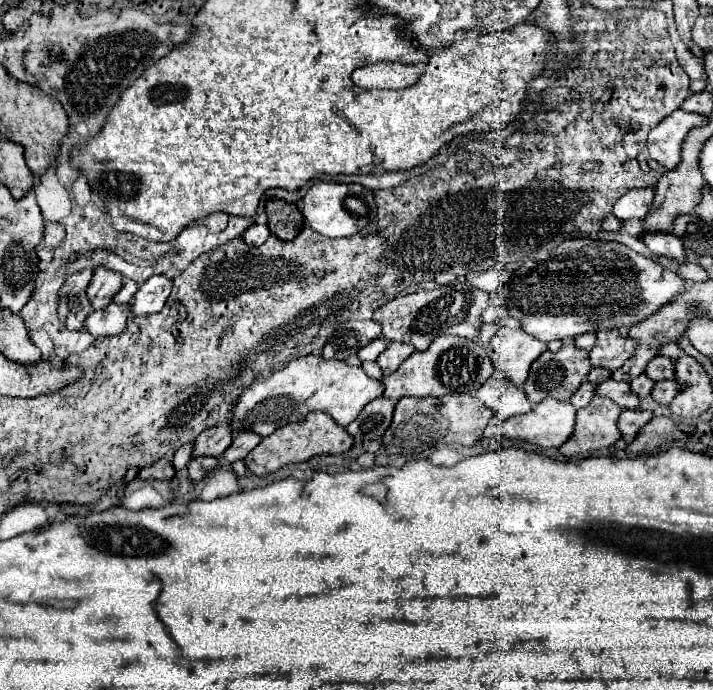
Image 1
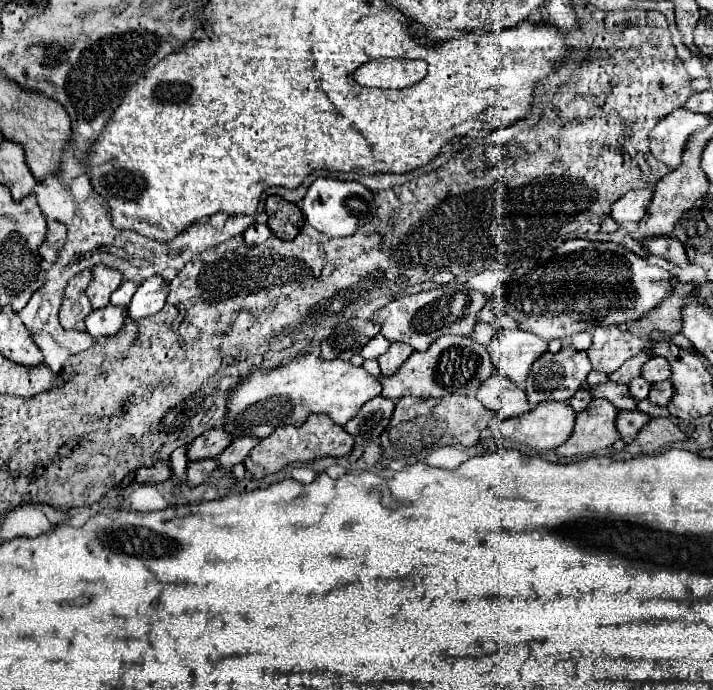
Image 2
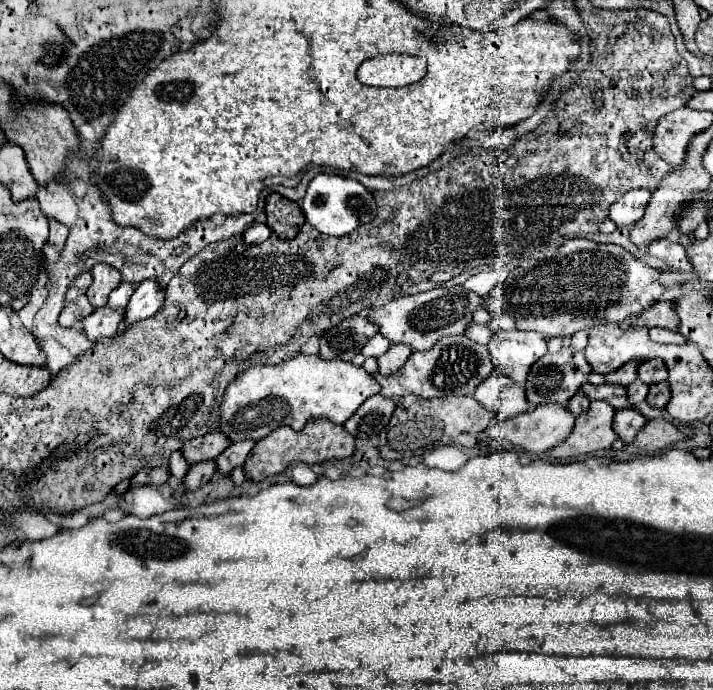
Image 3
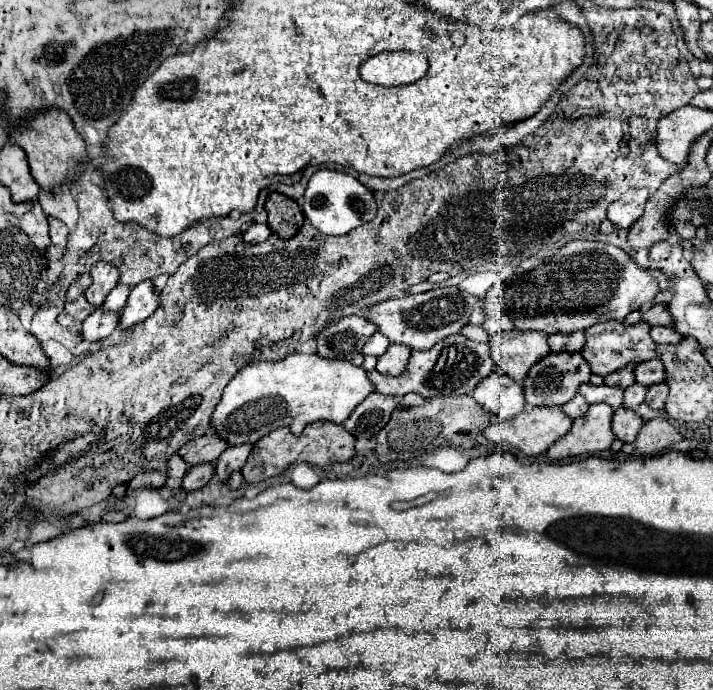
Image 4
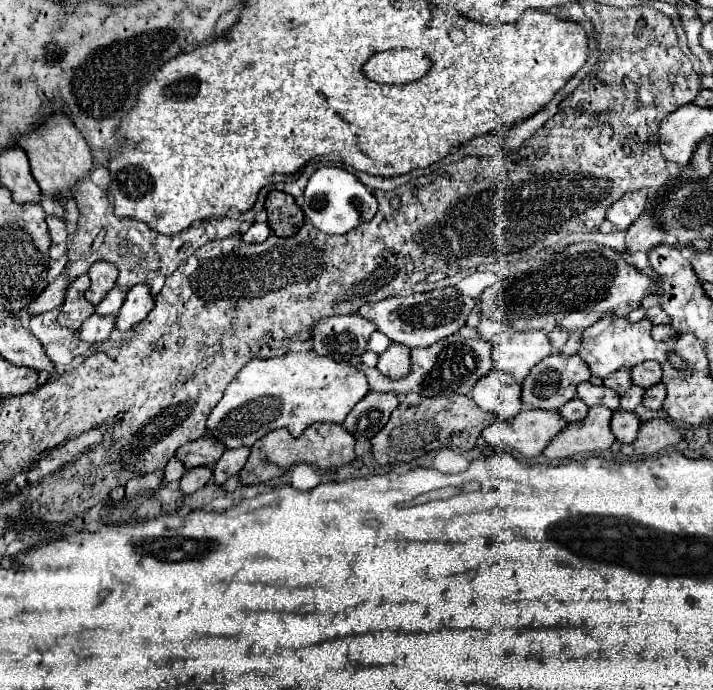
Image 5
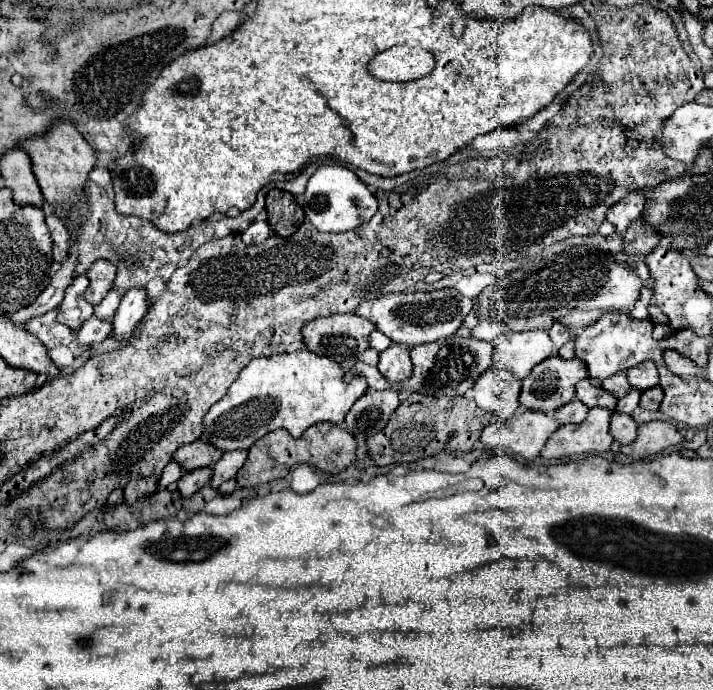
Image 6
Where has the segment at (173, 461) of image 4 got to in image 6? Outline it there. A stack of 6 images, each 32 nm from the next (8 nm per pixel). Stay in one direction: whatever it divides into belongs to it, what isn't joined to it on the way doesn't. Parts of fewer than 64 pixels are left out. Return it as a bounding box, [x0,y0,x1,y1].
[158,462,182,492]

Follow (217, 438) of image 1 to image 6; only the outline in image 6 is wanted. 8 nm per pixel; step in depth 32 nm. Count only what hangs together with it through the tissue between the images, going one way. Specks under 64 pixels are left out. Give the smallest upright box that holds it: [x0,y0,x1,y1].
[172,440,222,472]

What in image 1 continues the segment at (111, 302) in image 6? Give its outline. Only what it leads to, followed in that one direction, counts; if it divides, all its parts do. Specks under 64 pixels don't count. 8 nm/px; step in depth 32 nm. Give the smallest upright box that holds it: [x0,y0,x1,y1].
[112,280,138,304]

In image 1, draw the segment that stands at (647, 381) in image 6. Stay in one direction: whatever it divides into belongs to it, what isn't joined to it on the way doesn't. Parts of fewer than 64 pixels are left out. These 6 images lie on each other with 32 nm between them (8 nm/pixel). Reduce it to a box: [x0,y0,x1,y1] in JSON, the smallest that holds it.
[644,356,674,382]

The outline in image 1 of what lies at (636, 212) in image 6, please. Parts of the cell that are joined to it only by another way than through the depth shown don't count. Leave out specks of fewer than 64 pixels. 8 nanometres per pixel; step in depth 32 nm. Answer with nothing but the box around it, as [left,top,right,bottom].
[614,188,654,220]

